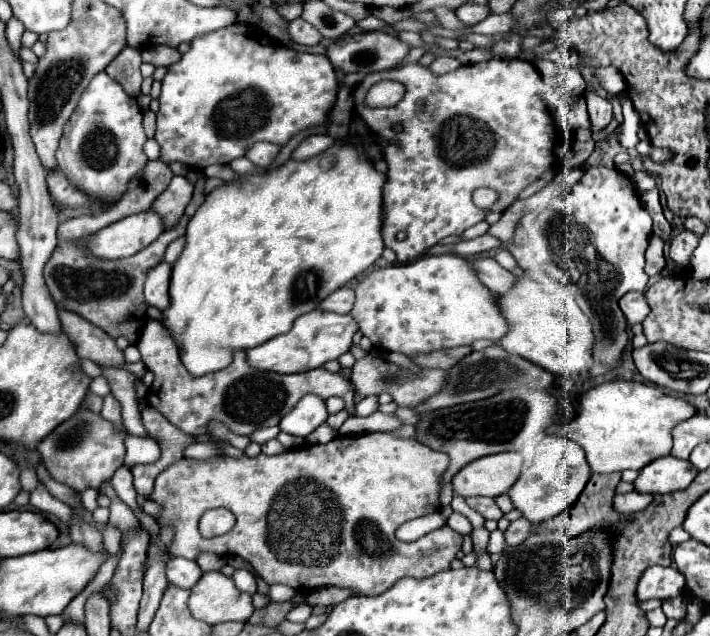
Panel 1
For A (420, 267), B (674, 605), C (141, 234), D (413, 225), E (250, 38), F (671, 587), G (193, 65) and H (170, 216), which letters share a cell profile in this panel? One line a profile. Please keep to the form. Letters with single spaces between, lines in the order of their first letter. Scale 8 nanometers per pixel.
A
B
C
D
E G
F
H

